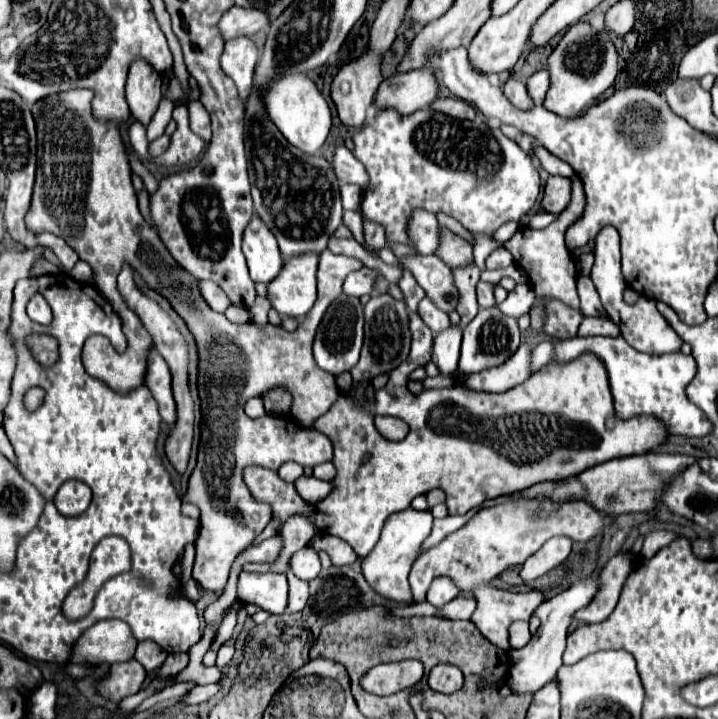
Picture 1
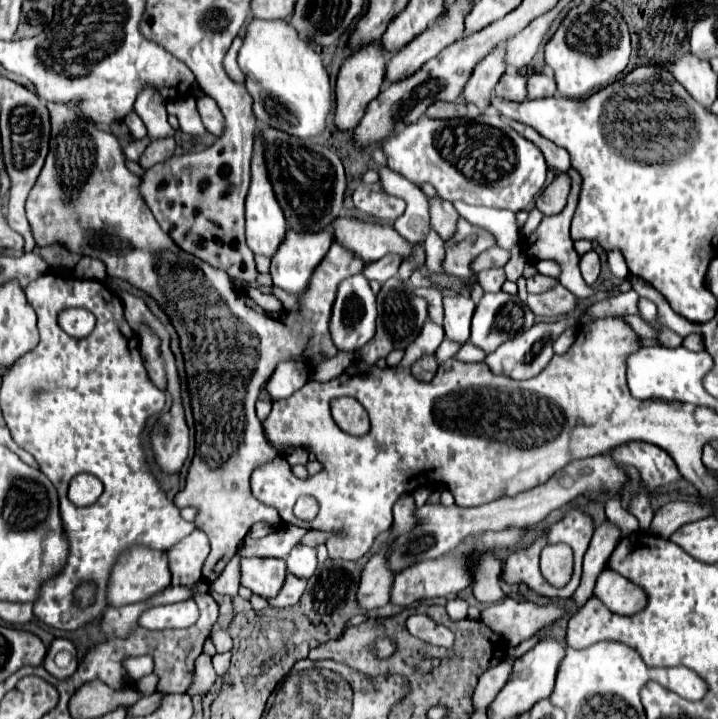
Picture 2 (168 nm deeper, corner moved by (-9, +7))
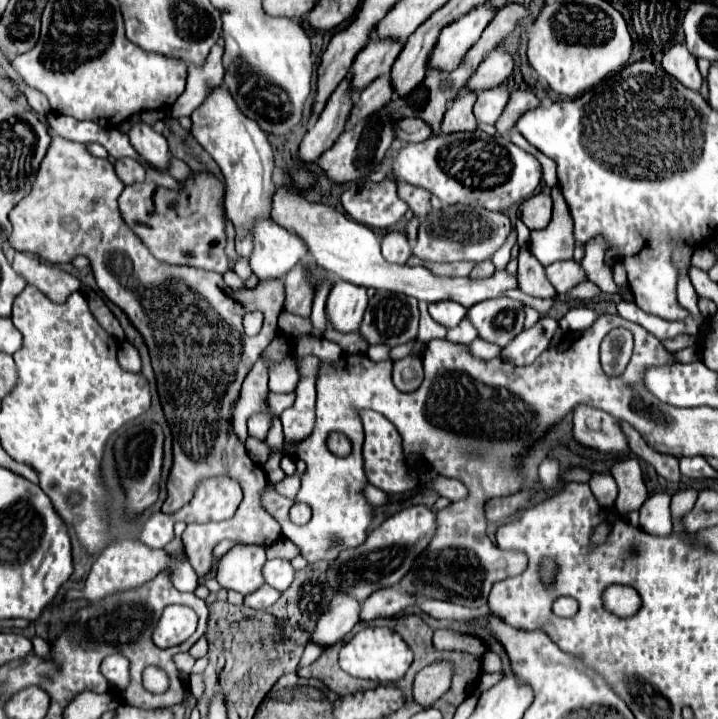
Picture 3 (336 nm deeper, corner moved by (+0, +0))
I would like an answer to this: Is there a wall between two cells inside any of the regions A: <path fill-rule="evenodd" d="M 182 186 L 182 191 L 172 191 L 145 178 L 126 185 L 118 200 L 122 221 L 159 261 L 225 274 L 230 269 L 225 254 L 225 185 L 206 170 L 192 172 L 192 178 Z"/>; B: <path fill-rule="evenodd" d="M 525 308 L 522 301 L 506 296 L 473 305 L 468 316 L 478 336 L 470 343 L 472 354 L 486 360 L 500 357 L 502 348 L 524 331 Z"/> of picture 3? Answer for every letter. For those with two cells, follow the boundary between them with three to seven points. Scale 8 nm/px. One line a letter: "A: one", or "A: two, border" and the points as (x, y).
A: one
B: two, border (477, 336), (490, 342), (502, 347)

